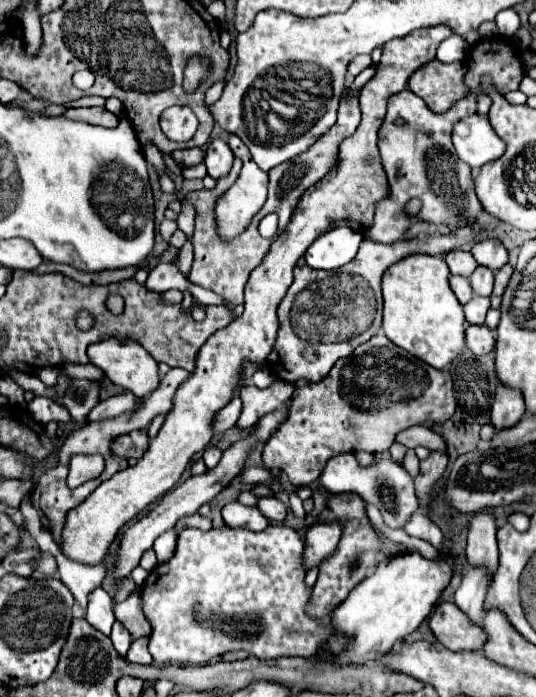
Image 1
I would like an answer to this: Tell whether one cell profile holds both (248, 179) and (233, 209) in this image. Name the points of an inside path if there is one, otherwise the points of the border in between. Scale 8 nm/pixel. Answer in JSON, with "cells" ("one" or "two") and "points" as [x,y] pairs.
{"cells":"one","points":[[248,200]]}

